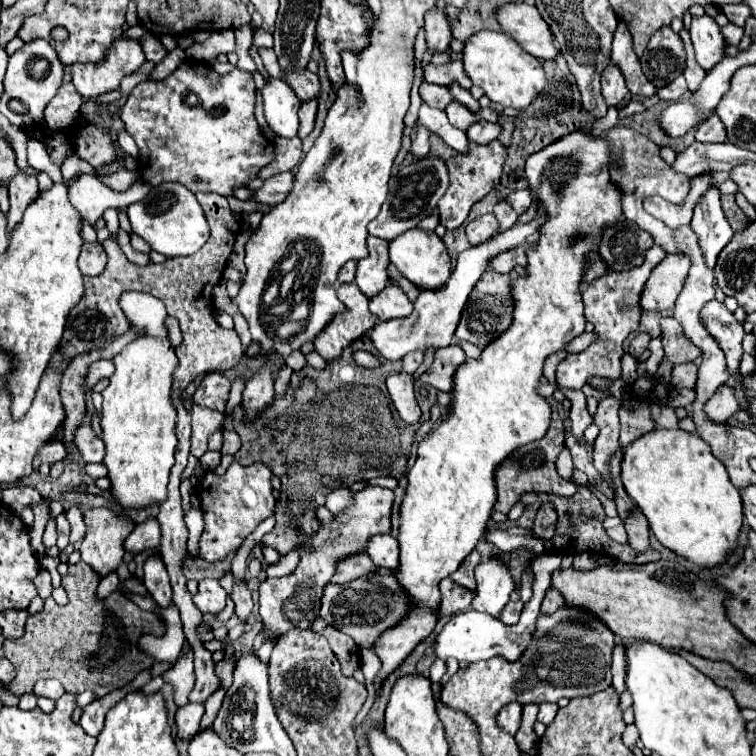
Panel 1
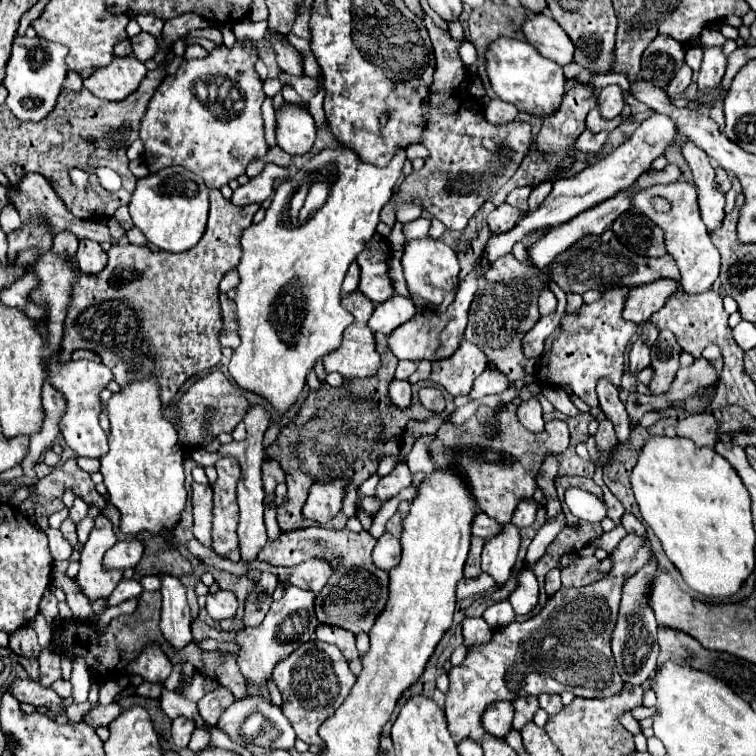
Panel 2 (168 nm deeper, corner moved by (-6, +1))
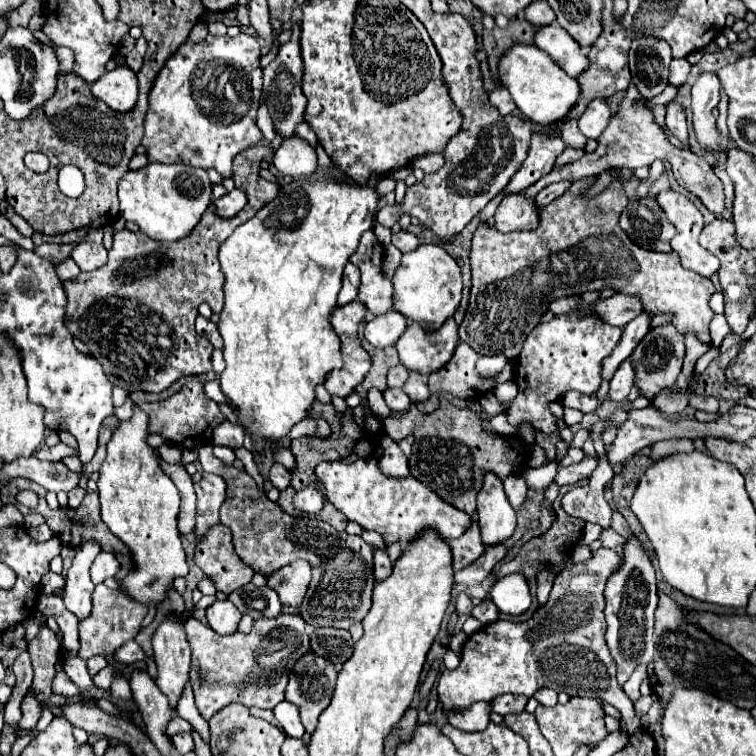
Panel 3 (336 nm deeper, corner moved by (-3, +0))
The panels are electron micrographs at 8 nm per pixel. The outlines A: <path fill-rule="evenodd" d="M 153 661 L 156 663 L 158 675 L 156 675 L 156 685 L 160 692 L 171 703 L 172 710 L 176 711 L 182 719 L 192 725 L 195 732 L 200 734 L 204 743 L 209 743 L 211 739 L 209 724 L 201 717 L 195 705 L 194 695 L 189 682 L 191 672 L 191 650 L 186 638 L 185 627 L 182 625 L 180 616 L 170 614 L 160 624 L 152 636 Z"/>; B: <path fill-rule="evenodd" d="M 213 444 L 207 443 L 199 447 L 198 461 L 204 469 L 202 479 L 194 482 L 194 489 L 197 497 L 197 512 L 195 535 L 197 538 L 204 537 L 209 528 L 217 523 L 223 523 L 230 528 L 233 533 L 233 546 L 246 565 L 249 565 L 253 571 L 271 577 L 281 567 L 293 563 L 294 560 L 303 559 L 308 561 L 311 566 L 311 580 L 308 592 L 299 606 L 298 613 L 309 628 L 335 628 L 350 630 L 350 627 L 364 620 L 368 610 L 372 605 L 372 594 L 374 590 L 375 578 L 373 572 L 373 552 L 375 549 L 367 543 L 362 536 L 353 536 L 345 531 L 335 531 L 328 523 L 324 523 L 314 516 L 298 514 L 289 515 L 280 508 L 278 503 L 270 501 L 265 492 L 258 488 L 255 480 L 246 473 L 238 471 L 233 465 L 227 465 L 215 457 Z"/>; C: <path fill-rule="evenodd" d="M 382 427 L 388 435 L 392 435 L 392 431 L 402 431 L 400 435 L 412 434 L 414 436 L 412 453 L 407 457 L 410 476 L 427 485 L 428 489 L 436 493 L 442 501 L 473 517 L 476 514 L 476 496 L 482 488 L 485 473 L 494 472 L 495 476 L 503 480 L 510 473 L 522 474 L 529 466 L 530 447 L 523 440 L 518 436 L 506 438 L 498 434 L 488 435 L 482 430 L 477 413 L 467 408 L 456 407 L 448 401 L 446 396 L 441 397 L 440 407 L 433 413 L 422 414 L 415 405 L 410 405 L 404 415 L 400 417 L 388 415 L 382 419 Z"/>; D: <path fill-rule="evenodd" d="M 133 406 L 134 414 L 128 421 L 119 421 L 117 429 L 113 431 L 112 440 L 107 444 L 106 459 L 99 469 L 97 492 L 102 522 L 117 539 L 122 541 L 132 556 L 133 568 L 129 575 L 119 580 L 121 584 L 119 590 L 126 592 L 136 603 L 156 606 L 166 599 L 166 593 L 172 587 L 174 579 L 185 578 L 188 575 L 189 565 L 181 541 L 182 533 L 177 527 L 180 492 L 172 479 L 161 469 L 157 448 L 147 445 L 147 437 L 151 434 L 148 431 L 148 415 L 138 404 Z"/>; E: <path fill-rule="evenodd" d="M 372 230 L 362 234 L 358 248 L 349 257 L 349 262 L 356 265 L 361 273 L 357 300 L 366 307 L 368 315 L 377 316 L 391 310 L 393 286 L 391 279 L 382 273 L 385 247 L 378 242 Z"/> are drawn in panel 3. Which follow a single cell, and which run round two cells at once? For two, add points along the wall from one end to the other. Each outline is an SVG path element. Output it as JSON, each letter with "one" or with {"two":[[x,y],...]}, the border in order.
{"A":{"two":[[189,682],[184,687],[183,696],[177,702],[176,710]]},"B":{"two":[[204,472],[216,473],[226,485],[225,498],[218,512],[219,521]]},"C":"one","D":"one","E":"one"}

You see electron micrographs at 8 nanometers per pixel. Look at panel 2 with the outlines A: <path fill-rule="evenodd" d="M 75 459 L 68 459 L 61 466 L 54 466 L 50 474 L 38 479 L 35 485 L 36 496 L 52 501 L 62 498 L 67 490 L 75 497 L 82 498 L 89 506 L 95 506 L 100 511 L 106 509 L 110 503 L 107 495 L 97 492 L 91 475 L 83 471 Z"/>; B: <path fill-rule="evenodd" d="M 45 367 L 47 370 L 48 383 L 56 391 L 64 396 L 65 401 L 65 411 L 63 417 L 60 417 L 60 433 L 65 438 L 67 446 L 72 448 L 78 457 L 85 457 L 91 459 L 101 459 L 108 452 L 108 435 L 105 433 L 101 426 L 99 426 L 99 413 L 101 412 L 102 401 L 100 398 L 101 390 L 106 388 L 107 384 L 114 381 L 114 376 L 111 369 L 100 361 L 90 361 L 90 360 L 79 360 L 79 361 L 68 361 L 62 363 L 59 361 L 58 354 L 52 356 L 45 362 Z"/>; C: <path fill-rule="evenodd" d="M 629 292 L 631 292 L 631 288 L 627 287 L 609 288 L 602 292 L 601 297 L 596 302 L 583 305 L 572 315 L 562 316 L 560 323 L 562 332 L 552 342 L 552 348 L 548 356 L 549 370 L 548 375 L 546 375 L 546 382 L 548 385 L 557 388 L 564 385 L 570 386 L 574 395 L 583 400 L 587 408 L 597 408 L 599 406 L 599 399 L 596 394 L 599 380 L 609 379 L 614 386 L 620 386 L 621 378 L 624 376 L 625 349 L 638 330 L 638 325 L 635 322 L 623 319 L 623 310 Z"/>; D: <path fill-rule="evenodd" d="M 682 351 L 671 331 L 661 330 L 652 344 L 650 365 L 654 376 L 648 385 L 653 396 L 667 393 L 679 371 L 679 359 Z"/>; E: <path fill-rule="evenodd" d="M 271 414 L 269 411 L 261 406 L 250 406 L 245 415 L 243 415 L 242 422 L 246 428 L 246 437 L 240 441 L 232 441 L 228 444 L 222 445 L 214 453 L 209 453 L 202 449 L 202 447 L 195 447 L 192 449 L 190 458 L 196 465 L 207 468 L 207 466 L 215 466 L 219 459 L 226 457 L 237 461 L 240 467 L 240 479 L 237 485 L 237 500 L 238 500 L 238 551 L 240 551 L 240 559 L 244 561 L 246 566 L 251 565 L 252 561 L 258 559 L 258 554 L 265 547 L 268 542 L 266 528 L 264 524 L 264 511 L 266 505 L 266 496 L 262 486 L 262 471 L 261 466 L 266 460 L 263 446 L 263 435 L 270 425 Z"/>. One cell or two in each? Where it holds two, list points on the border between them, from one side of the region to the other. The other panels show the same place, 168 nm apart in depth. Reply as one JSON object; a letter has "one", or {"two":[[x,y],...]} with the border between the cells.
{"A":"one","B":"one","C":"one","D":"one","E":"one"}

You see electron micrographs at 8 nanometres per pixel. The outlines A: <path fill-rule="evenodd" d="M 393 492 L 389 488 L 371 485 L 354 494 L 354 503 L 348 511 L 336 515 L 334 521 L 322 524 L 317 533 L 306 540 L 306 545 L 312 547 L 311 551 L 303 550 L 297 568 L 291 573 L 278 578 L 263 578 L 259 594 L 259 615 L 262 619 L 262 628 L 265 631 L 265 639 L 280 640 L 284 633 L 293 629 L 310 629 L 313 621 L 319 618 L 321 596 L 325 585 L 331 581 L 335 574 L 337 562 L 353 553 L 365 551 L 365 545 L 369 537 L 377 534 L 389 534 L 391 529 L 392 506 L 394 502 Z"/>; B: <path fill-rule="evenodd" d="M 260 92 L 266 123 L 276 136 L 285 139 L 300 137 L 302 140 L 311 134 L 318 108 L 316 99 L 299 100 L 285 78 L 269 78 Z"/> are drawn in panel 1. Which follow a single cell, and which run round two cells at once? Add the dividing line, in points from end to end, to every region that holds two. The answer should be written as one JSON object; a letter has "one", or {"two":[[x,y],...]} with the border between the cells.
{"A":"one","B":{"two":[[302,101],[297,111],[299,121],[298,136]]}}

